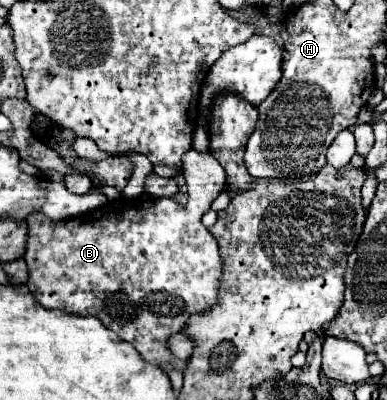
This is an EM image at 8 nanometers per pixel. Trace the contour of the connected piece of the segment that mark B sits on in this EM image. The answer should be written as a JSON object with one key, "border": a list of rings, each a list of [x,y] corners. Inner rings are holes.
{"border":[[[193,148],[189,152],[183,154],[183,172],[187,172],[187,192],[189,192],[189,198],[187,198],[187,204],[179,204],[177,200],[173,198],[121,198],[121,200],[115,200],[115,202],[107,202],[105,206],[93,210],[93,212],[87,212],[79,218],[71,218],[71,220],[65,220],[65,222],[51,222],[47,216],[43,214],[29,214],[27,218],[27,226],[29,226],[29,236],[27,236],[27,268],[29,268],[29,290],[33,292],[35,300],[43,306],[43,308],[59,308],[63,312],[73,312],[73,314],[79,314],[79,316],[95,316],[99,318],[109,330],[113,330],[119,338],[123,338],[125,342],[133,344],[135,350],[153,366],[159,366],[159,368],[167,368],[167,366],[173,366],[175,370],[179,370],[181,374],[185,374],[185,360],[179,360],[171,350],[169,350],[169,344],[167,344],[167,338],[181,332],[185,326],[187,326],[187,320],[189,316],[193,314],[201,314],[205,310],[209,310],[215,302],[217,302],[217,296],[219,296],[219,278],[221,278],[221,258],[219,258],[219,250],[217,250],[217,242],[213,238],[213,234],[201,224],[201,216],[211,208],[211,202],[221,194],[221,190],[225,188],[225,170],[221,168],[221,164],[211,156],[211,154],[201,154],[201,152],[195,152]]]}

